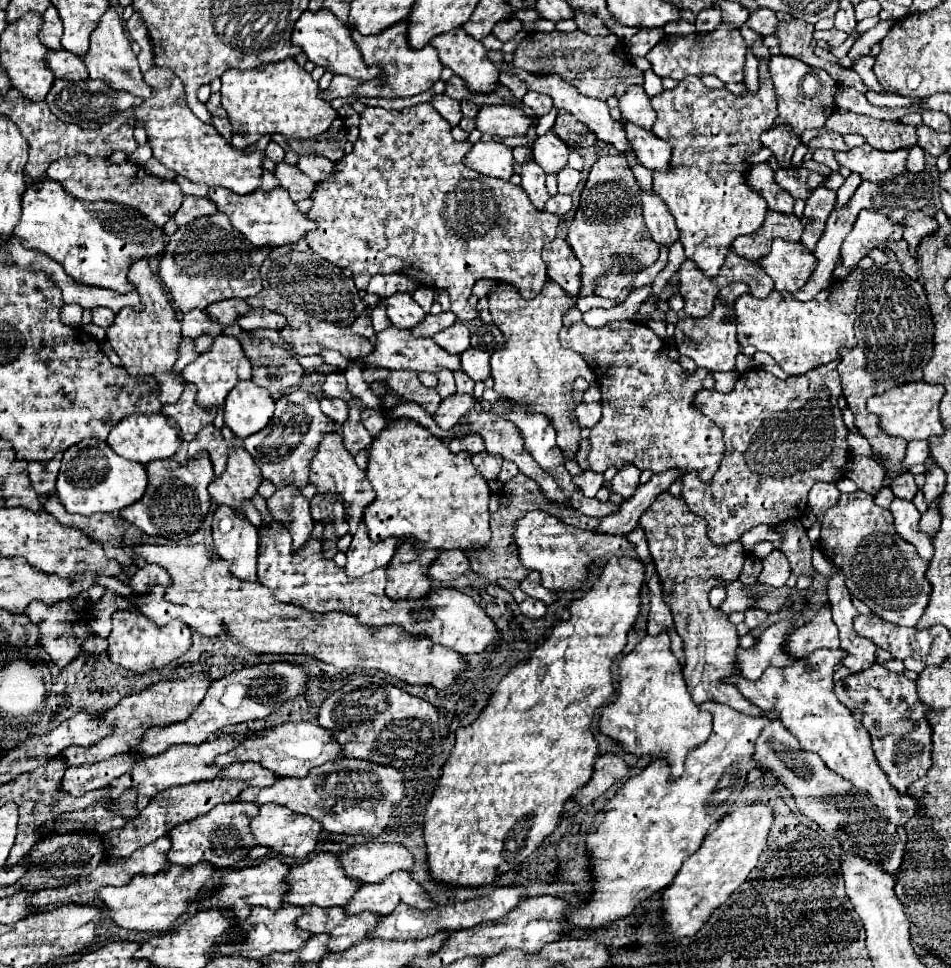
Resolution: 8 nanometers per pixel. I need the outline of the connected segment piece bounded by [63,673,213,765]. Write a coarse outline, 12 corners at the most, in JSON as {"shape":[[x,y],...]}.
{"shape":[[171,679],[105,713],[111,735],[69,747],[69,765],[103,761],[141,743],[147,729],[187,719],[213,681]]}

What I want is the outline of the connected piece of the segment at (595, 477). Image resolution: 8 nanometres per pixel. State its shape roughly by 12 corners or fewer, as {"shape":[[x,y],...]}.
{"shape":[[583,471],[573,477],[573,483],[585,497],[595,497],[603,487],[603,475]]}

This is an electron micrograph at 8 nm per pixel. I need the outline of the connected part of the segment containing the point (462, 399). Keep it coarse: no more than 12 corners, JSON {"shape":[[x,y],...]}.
{"shape":[[459,393],[441,401],[433,415],[439,427],[451,429],[473,409],[473,395]]}

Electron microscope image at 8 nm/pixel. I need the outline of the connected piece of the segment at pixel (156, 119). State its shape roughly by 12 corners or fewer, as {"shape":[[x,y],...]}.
{"shape":[[185,97],[131,109],[153,157],[195,185],[251,193],[263,151],[233,149]]}

